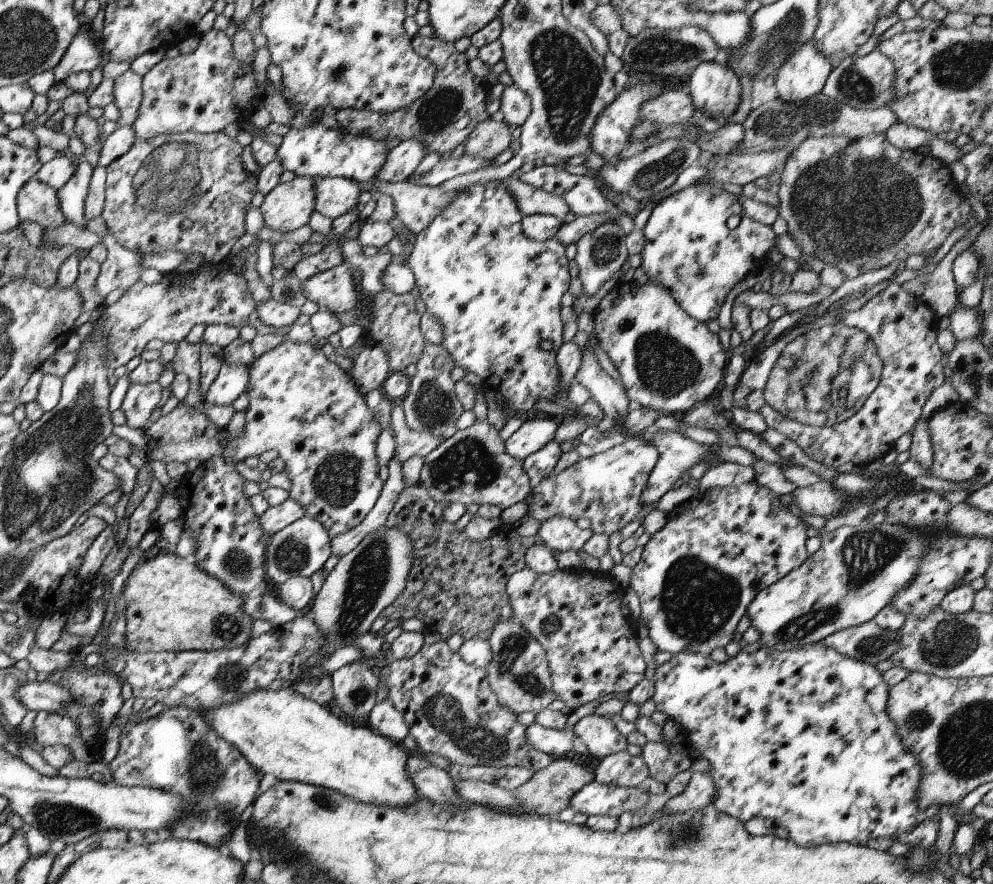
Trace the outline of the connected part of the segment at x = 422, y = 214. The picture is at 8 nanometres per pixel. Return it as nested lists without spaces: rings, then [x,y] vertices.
[[[373,180],[381,194],[393,198],[395,218],[409,234],[423,232],[447,206],[457,198],[457,192],[443,192],[437,186],[417,186],[409,182],[387,184]]]

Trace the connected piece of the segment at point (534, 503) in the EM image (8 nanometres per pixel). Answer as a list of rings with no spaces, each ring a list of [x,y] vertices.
[[[643,436],[625,438],[625,442],[613,446],[611,450],[591,458],[579,458],[579,462],[565,468],[561,474],[551,474],[539,484],[533,484],[523,502],[527,506],[527,514],[541,524],[553,518],[567,518],[573,522],[585,518],[591,520],[593,534],[609,536],[635,520],[643,506],[639,496],[653,468],[659,468],[659,452],[655,446],[647,444]]]

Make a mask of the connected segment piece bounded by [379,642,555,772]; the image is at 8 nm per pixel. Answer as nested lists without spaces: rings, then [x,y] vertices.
[[[435,642],[435,644],[431,644],[431,646],[421,646],[415,656],[405,658],[405,660],[397,660],[397,662],[391,660],[383,670],[379,670],[379,682],[383,682],[383,684],[387,686],[387,700],[403,714],[403,720],[405,720],[405,724],[409,726],[409,732],[405,732],[405,734],[411,734],[411,736],[413,736],[413,740],[415,740],[417,750],[419,750],[421,756],[427,754],[427,752],[431,752],[431,754],[437,754],[437,756],[447,758],[451,764],[461,764],[461,766],[493,766],[493,768],[503,768],[503,766],[505,766],[505,768],[515,768],[515,766],[519,766],[519,768],[529,768],[531,772],[539,772],[539,770],[547,768],[547,766],[555,760],[553,756],[535,750],[535,748],[525,740],[525,726],[521,726],[521,724],[515,720],[517,716],[515,716],[509,708],[505,708],[505,706],[501,706],[501,704],[497,702],[497,696],[495,696],[493,690],[489,688],[487,670],[463,662],[463,658],[459,656],[459,652],[451,652],[445,642]]]

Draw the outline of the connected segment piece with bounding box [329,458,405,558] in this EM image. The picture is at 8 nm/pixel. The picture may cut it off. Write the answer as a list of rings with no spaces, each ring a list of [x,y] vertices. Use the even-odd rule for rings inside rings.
[[[391,458],[387,462],[387,482],[383,484],[381,496],[377,498],[375,506],[367,512],[367,516],[363,518],[361,524],[357,524],[353,530],[335,536],[329,546],[331,546],[331,554],[341,558],[345,554],[349,554],[367,534],[373,534],[377,528],[381,528],[387,522],[389,512],[393,510],[393,504],[397,502],[399,494],[405,490],[405,482],[403,482],[403,472],[401,472],[401,464],[397,462],[397,458]]]

